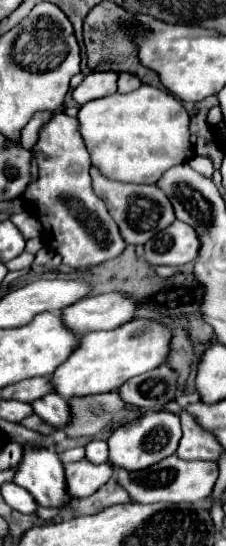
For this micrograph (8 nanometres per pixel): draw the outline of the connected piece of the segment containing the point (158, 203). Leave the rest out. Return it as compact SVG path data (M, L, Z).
M94 167L90 169L90 175L92 175L94 193L106 203L108 213L116 221L116 225L120 229L120 235L124 237L124 241L128 245L134 245L134 247L144 245L150 237L154 237L156 233L160 233L168 225L172 225L172 221L176 219L168 197L158 187L154 187L154 185L130 185L130 183L112 181L112 179L104 177L100 171L96 171Z

